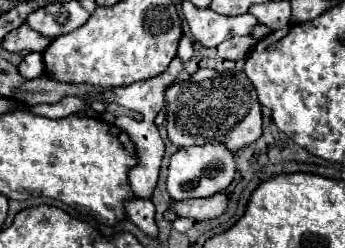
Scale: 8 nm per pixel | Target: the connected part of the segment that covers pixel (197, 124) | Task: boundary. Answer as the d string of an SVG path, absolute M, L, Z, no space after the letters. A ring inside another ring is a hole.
M198 70L190 80L176 82L168 90L166 128L168 138L178 148L224 142L236 152L262 136L262 114L256 90L242 71Z

